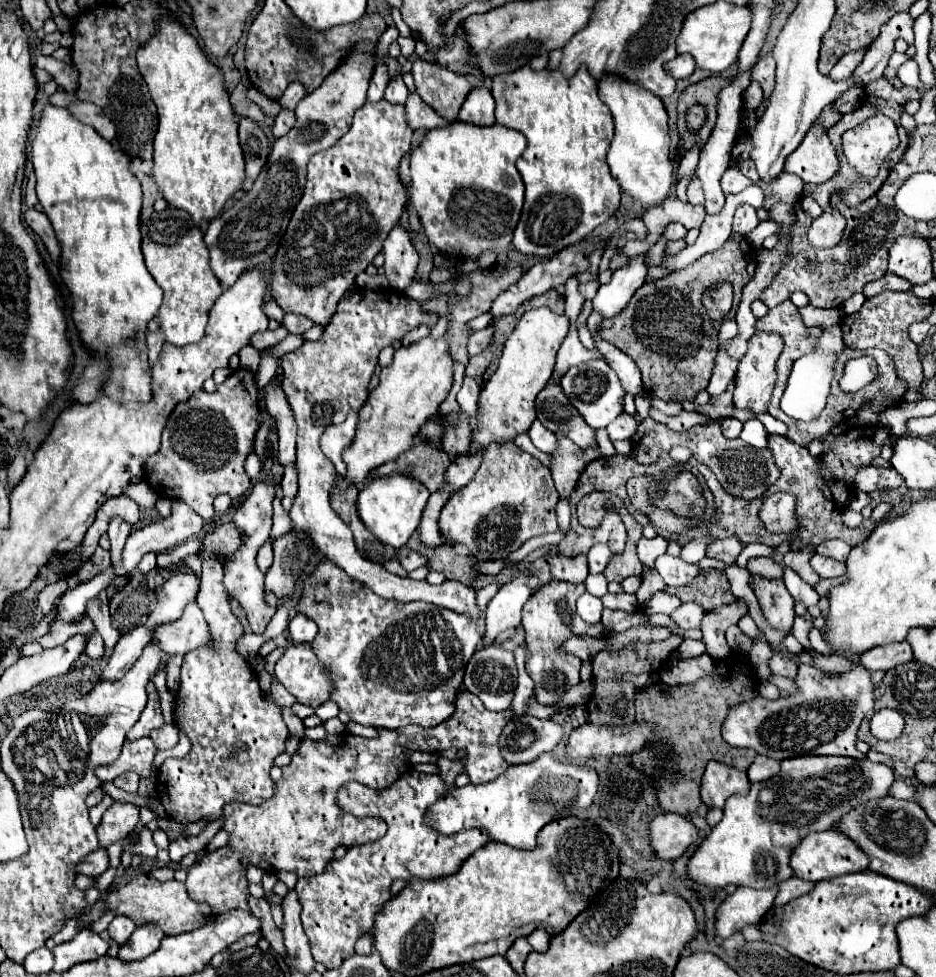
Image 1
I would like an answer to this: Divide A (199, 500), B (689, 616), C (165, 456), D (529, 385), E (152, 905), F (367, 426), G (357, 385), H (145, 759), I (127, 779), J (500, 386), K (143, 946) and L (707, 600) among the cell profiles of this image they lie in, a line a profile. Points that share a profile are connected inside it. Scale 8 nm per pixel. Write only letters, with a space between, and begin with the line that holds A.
A C
B
D J
E
F
G
H
I
K
L

